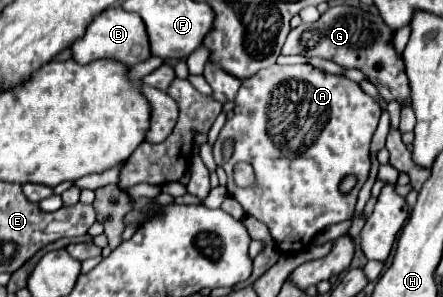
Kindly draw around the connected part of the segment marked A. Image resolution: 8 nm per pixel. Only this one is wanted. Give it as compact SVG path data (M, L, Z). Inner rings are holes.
M272 65L242 81L234 99L234 115L226 121L214 145L214 159L228 175L228 193L240 201L246 215L256 217L270 229L280 251L298 253L304 251L312 243L312 237L322 229L352 217L358 191L370 173L370 141L378 127L378 119L380 105L366 95L358 83L346 77L328 75L312 65ZM226 141L234 143L230 159L224 159L222 153ZM240 161L254 167L254 187L242 189L234 183L232 169ZM348 175L356 177L356 185L350 193L342 193L340 183Z

